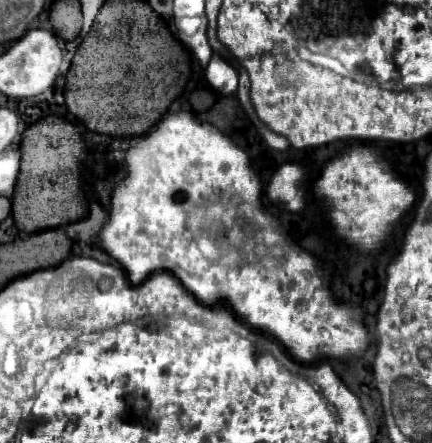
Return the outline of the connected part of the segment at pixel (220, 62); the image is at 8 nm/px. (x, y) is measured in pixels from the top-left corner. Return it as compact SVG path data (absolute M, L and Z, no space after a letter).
M214 54L206 66L206 80L218 96L228 96L238 88L238 70L220 54Z

